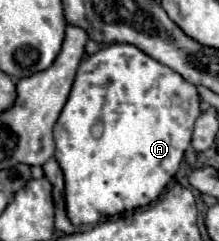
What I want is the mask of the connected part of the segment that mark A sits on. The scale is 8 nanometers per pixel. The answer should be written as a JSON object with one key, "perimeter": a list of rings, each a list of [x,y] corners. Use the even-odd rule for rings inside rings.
{"perimeter":[[[111,43],[103,49],[99,49],[97,53],[93,53],[89,59],[85,59],[79,69],[77,69],[77,77],[73,81],[73,87],[71,87],[71,93],[69,93],[69,99],[53,127],[53,137],[55,137],[55,145],[57,145],[57,151],[55,151],[55,159],[57,163],[61,165],[61,171],[65,175],[65,205],[67,205],[67,217],[73,225],[97,225],[101,219],[105,217],[111,217],[111,215],[117,215],[117,213],[123,213],[123,211],[131,211],[131,209],[137,209],[137,207],[147,207],[151,201],[155,201],[161,191],[165,189],[165,185],[173,179],[173,175],[177,173],[181,161],[183,161],[183,155],[187,151],[187,147],[191,145],[191,133],[193,133],[193,123],[195,119],[201,115],[201,107],[199,107],[199,95],[197,95],[197,89],[185,81],[179,73],[175,73],[173,69],[161,65],[159,61],[151,59],[149,55],[145,55],[141,49],[137,49],[135,45],[129,45],[129,43]],[[101,121],[103,123],[103,131],[99,137],[93,137],[91,129],[93,125]]]}

